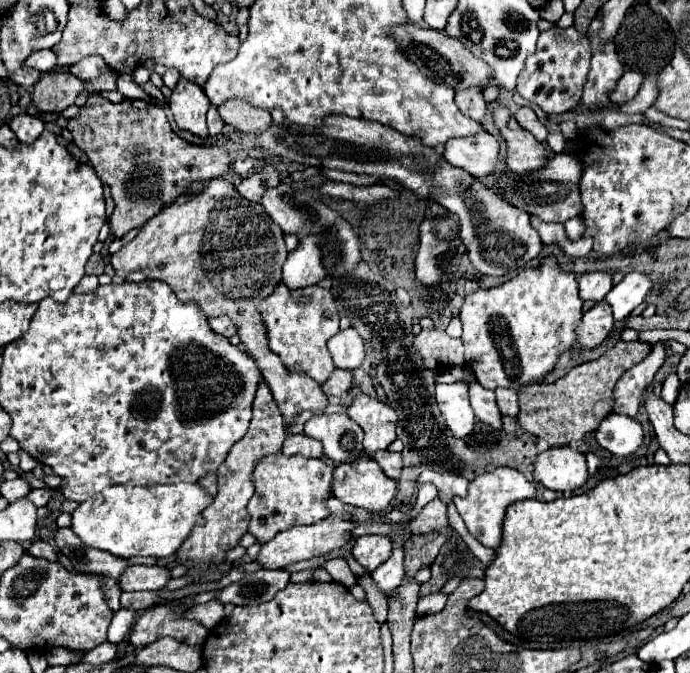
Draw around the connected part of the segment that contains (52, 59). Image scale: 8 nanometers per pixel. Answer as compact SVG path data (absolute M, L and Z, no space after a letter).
M36 50L28 56L24 66L36 68L40 72L50 72L50 70L56 68L56 54L52 50Z

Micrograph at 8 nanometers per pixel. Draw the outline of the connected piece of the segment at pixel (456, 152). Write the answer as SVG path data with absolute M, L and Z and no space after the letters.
M488 132L468 138L450 138L444 144L444 158L476 178L488 176L496 168L498 140Z

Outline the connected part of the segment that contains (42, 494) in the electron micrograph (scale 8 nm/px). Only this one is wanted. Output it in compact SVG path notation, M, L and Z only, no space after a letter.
M40 488L40 490L32 490L30 500L32 500L36 506L46 506L52 496L54 496L54 490L50 490L50 488Z

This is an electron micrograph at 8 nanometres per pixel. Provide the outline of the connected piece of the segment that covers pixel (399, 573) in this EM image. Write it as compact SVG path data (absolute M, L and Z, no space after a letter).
M394 538L394 554L382 566L378 566L376 572L372 572L372 578L382 592L390 592L390 590L394 590L402 584L402 578L404 578L404 548L402 548L400 538Z

